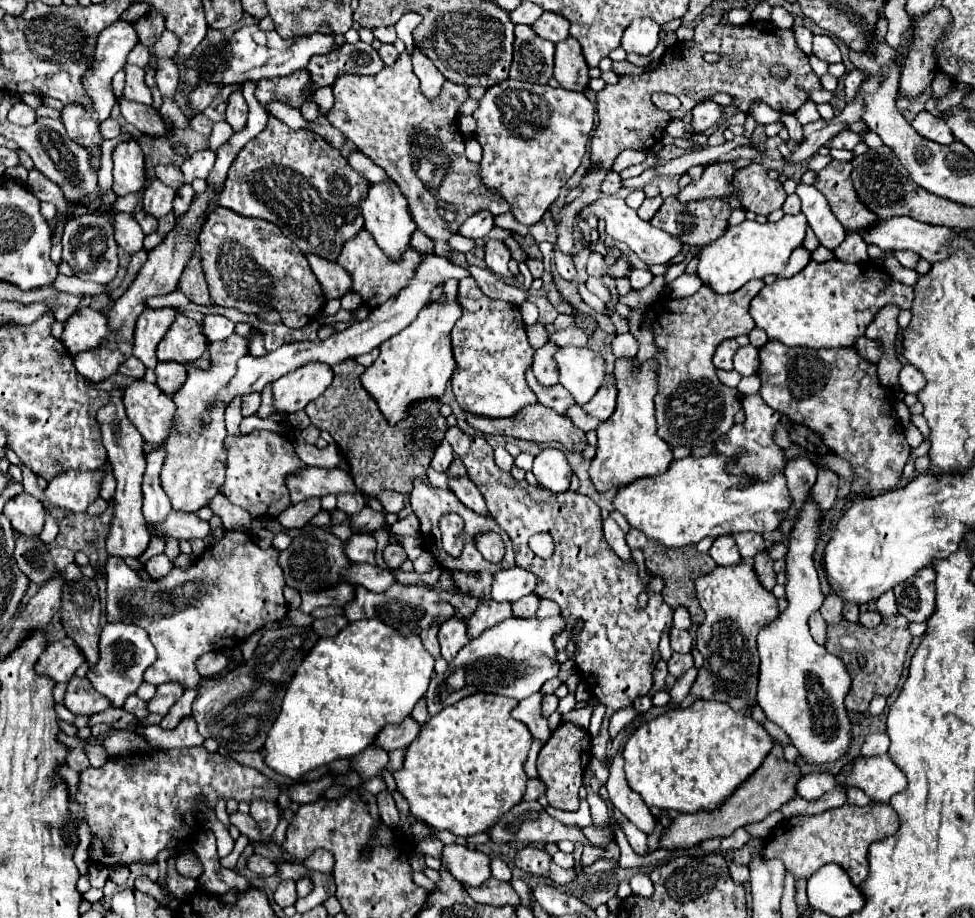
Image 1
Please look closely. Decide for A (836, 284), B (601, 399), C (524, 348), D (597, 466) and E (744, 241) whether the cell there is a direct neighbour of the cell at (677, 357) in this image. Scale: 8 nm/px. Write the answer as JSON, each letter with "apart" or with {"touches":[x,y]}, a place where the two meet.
{"A":{"touches":[749,307]},"B":"apart","C":"apart","D":{"touches":[654,406]},"E":{"touches":[730,292]}}

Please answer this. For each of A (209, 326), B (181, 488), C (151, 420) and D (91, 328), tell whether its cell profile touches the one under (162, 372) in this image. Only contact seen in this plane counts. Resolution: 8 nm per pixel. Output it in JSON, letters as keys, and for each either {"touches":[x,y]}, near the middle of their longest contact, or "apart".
{"A":"apart","B":{"touches":[183,381]},"C":{"touches":[163,391]},"D":"apart"}

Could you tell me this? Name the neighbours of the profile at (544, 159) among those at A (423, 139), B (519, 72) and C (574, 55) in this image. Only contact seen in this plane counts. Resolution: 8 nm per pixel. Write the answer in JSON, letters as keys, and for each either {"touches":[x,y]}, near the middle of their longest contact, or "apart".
{"A":{"touches":[493,189]},"B":{"touches":[539,83]},"C":{"touches":[571,89]}}

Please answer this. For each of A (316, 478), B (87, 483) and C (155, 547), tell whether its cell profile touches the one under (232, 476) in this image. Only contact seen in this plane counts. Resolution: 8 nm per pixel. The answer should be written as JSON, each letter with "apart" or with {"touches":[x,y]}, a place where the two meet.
{"A":{"touches":[286,482]},"B":"apart","C":"apart"}

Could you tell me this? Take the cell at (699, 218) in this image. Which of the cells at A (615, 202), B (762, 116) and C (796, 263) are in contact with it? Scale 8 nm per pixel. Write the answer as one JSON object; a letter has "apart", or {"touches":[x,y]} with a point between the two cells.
{"A":{"touches":[666,232]},"B":"apart","C":"apart"}

